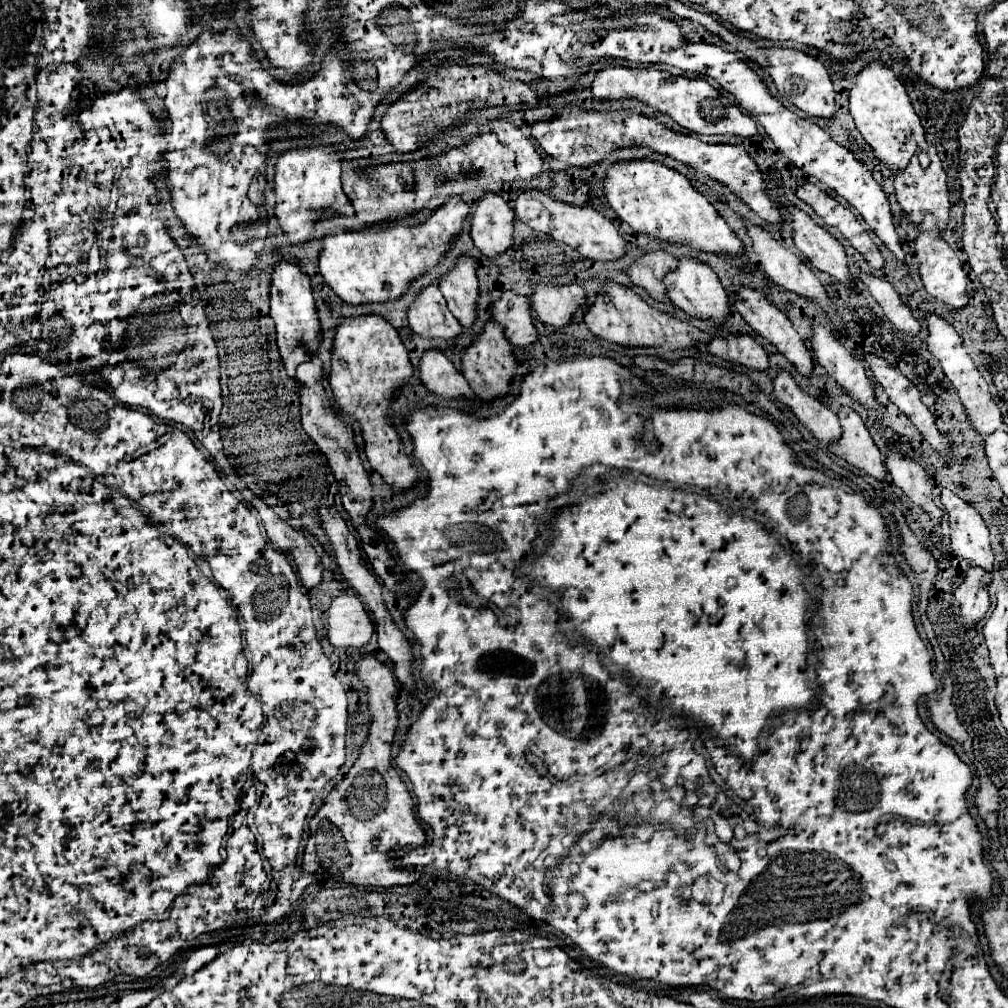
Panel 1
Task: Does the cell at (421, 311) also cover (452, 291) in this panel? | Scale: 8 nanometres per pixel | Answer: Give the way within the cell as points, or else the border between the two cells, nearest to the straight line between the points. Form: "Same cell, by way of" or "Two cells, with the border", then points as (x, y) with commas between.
Two cells, with the border (438, 286), (443, 297), (446, 299), (449, 311), (453, 313), (455, 319), (464, 328)

